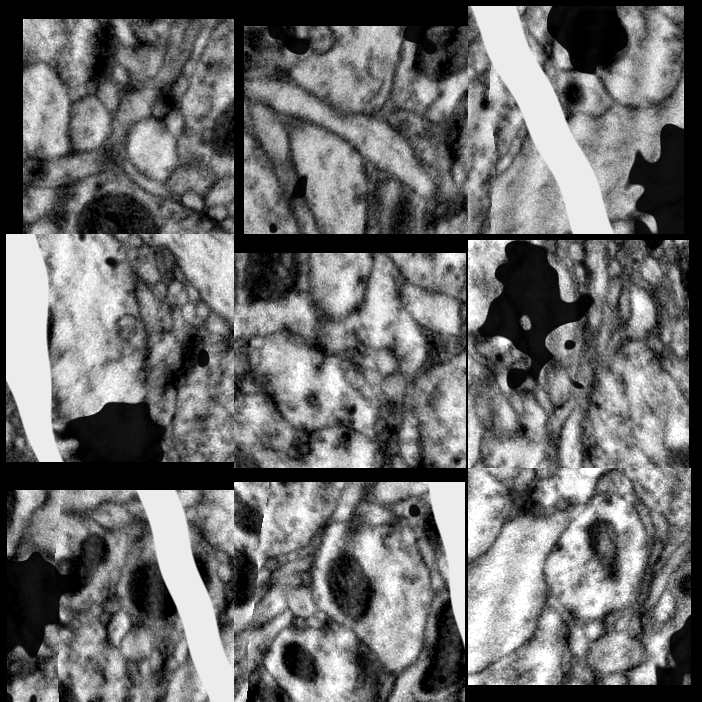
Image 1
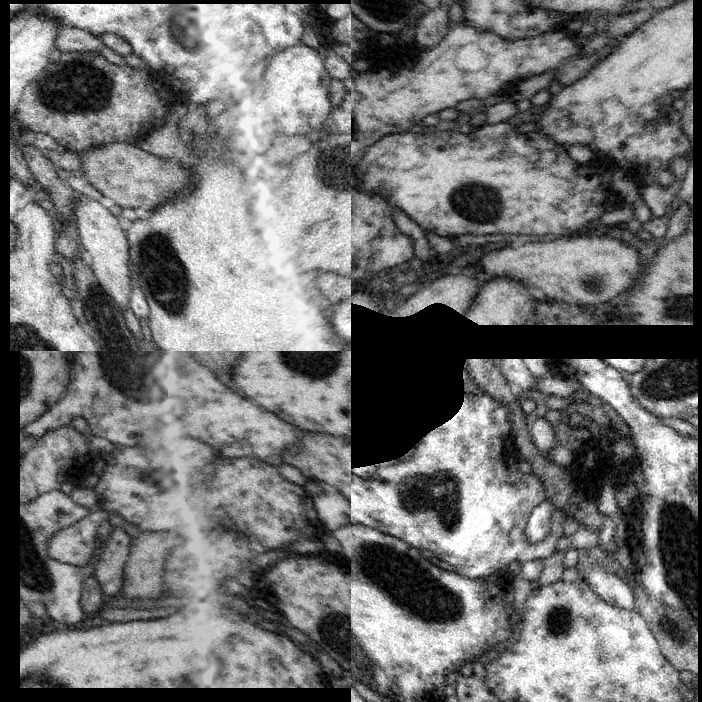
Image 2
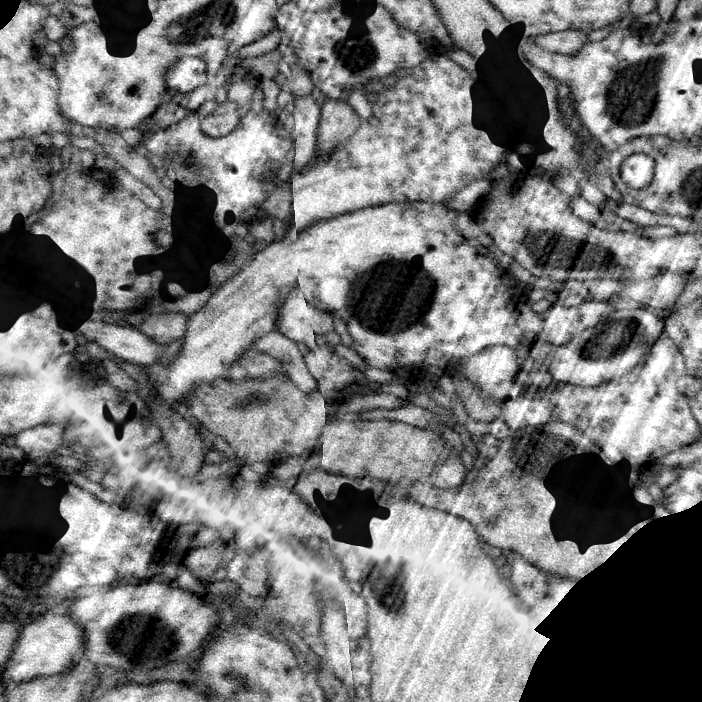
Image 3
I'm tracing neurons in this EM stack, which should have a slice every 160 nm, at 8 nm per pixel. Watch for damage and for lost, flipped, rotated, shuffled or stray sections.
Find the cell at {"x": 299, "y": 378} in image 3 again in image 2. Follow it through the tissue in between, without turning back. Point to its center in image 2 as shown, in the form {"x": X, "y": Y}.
{"x": 70, "y": 39}

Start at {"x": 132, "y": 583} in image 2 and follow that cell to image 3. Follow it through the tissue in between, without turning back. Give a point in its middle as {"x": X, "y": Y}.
{"x": 339, "y": 121}

